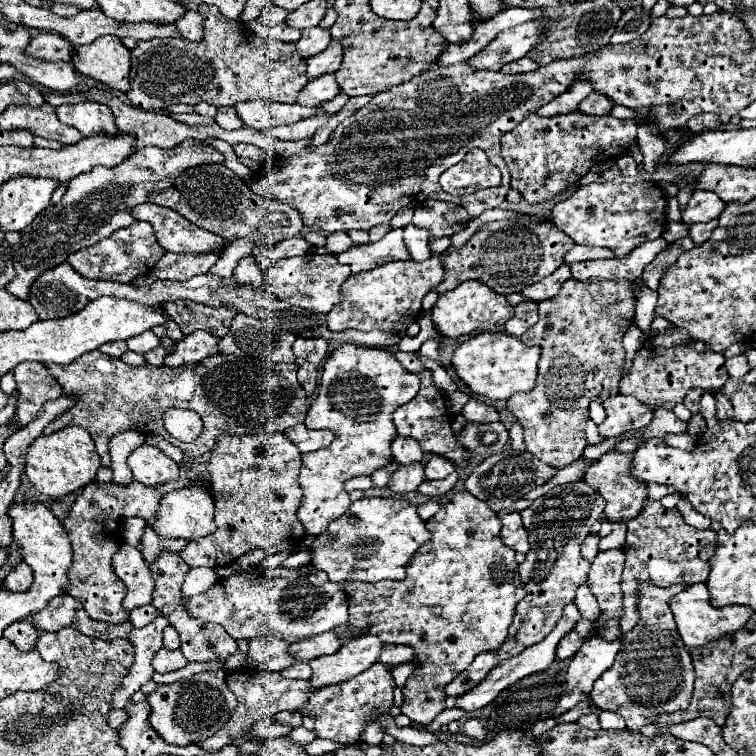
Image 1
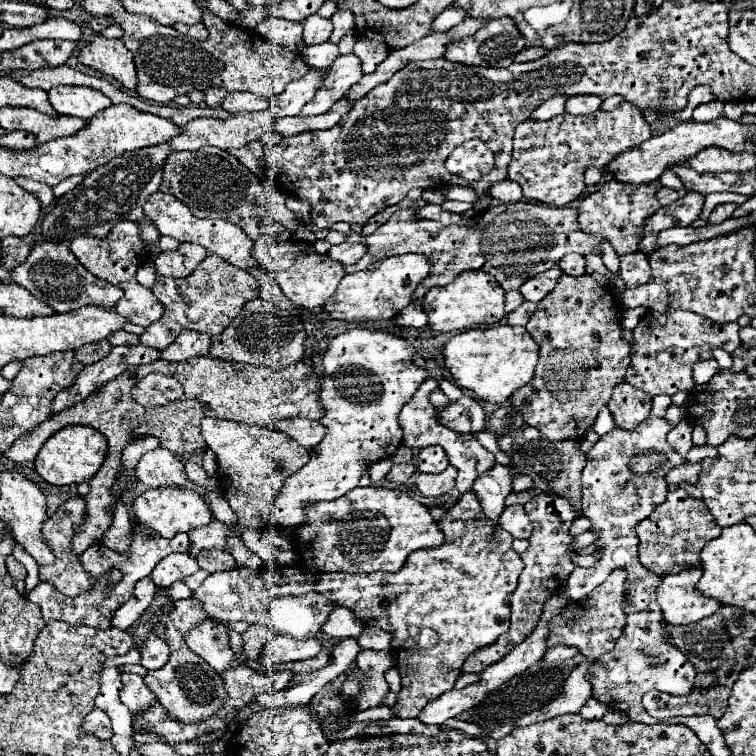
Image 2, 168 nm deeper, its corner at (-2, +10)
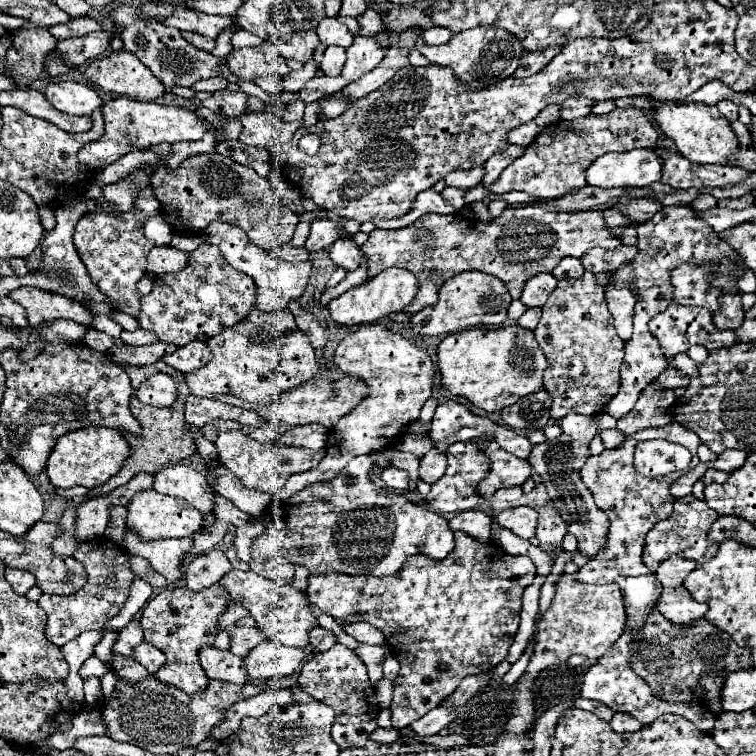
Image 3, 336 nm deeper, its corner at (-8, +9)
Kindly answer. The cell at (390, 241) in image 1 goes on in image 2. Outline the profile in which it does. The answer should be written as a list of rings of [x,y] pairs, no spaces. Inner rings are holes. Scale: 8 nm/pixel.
[[[338,244],[338,246],[332,246],[328,254],[330,258],[342,264],[356,264],[366,254],[366,246],[364,244]]]

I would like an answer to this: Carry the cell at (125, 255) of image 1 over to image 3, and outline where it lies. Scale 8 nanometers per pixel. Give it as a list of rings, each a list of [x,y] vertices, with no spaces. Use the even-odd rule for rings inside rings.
[[[152,187],[144,191],[144,195],[138,195],[134,205],[134,211],[128,215],[108,215],[108,213],[86,213],[74,233],[74,245],[76,251],[86,265],[92,281],[100,287],[100,291],[112,301],[112,305],[128,313],[132,317],[140,315],[140,291],[136,289],[136,283],[144,277],[146,273],[146,257],[152,249],[148,239],[144,239],[144,221],[148,217],[153,217],[154,213],[160,211],[160,203],[156,201]]]

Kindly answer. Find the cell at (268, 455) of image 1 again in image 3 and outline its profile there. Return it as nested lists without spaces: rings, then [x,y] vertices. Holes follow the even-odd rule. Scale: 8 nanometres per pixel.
[[[230,429],[230,431],[218,431],[216,439],[216,449],[220,455],[220,461],[224,467],[228,467],[244,487],[264,491],[268,495],[278,495],[280,487],[284,487],[286,479],[294,473],[308,471],[320,463],[324,457],[324,451],[308,451],[300,447],[280,447],[278,443],[260,443],[252,439],[250,435],[244,435],[240,429]]]

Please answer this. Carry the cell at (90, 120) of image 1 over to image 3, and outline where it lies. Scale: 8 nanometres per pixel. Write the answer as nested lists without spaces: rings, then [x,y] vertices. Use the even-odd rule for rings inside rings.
[[[76,81],[50,83],[44,95],[58,111],[70,115],[92,115],[94,109],[102,107],[102,99],[92,87]]]

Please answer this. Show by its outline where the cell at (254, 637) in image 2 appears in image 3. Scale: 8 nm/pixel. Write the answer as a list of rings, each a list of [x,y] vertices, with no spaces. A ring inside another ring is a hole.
[[[236,627],[236,631],[232,631],[232,643],[230,643],[230,651],[238,657],[246,657],[248,651],[252,651],[256,645],[260,645],[260,641],[264,641],[266,637],[262,635],[260,629],[248,629],[248,627]]]

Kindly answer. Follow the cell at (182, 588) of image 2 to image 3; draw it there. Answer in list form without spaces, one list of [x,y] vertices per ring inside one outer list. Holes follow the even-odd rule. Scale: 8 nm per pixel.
[[[218,549],[208,551],[192,559],[192,563],[186,567],[186,573],[184,573],[186,587],[192,591],[202,591],[212,583],[216,583],[228,571],[232,571],[232,563],[224,555],[224,551],[218,551]]]

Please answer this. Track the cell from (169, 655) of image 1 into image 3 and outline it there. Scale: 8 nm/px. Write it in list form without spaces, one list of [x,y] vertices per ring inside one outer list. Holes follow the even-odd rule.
[[[146,641],[136,647],[134,659],[136,659],[140,665],[144,665],[150,673],[156,673],[156,671],[164,665],[164,661],[166,661],[164,653],[162,653],[158,647],[154,647],[154,645],[146,643]]]

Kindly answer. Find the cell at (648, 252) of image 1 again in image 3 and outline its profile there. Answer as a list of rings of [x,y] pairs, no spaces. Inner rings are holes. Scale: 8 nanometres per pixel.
[[[564,257],[558,265],[556,265],[556,269],[552,271],[552,275],[556,277],[556,279],[570,279],[570,277],[580,277],[580,275],[584,275],[584,265],[582,265],[582,261],[580,259],[576,259],[576,257]]]

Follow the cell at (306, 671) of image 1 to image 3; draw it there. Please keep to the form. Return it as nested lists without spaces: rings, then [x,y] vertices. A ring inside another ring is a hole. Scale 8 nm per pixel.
[[[336,643],[332,649],[314,655],[300,671],[298,685],[310,693],[314,699],[322,701],[336,711],[335,721],[331,729],[331,737],[340,749],[348,747],[364,747],[370,733],[378,727],[378,703],[370,703],[374,687],[368,683],[368,673],[364,671],[364,663],[360,657],[348,647]]]

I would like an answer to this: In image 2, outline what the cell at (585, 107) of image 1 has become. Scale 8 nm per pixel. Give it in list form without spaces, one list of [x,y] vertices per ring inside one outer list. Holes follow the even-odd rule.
[[[574,96],[566,100],[566,108],[570,114],[574,116],[582,116],[582,114],[592,114],[600,108],[602,98],[600,96]]]

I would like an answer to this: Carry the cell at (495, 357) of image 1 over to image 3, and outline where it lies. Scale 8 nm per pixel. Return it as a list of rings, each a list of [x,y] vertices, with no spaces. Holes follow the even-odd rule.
[[[518,325],[502,329],[470,329],[448,335],[438,345],[438,367],[442,385],[454,395],[466,397],[476,407],[492,413],[520,401],[524,395],[542,389],[542,375],[548,367],[532,331]]]

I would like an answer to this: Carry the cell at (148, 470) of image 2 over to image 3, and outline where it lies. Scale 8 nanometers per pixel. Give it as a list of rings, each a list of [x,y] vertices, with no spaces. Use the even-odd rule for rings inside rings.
[[[182,463],[164,465],[154,475],[154,489],[164,495],[184,497],[202,515],[212,513],[214,493],[206,481],[206,475],[188,465],[182,465]]]

